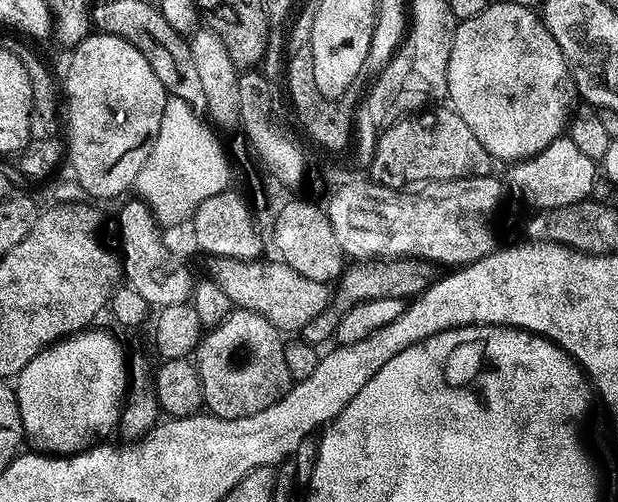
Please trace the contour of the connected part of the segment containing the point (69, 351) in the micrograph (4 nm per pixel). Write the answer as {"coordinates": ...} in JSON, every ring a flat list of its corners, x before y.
{"coordinates":[[87,329,78,332,73,337,59,339,53,347,46,347,36,357,32,357,32,361,28,361,28,365,24,365,24,369,16,376,16,394,18,396,18,408,20,409,20,421,22,422,22,430,25,438,35,443,37,450,42,453,52,455,75,455,78,451,84,451,91,446,106,430,113,428,118,421,118,412,122,410,124,396,128,390,128,359,122,355,122,347,109,335,106,331,94,331,95,329]]}

